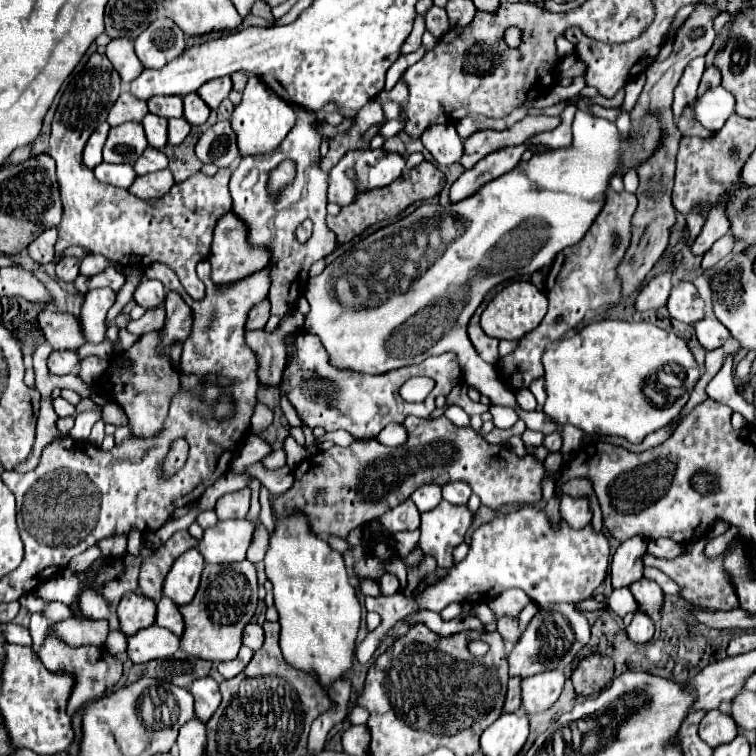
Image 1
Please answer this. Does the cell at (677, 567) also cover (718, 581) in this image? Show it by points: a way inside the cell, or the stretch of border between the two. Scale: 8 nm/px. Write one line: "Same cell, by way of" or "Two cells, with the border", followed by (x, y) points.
Same cell, by way of (697, 575)

